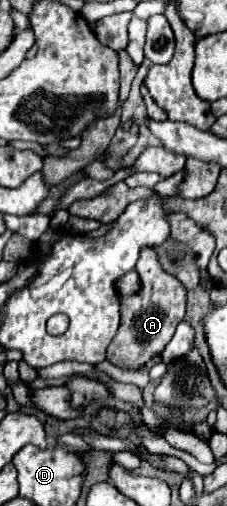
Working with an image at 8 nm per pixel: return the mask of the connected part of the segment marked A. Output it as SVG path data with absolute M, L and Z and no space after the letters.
M146 248L140 254L140 260L136 264L136 272L142 280L142 290L136 296L122 296L122 322L120 328L108 346L108 360L116 366L128 366L128 368L140 368L146 364L154 354L162 352L170 338L174 336L176 326L184 320L186 314L186 288L184 284L168 274L160 266L160 258L156 250Z

